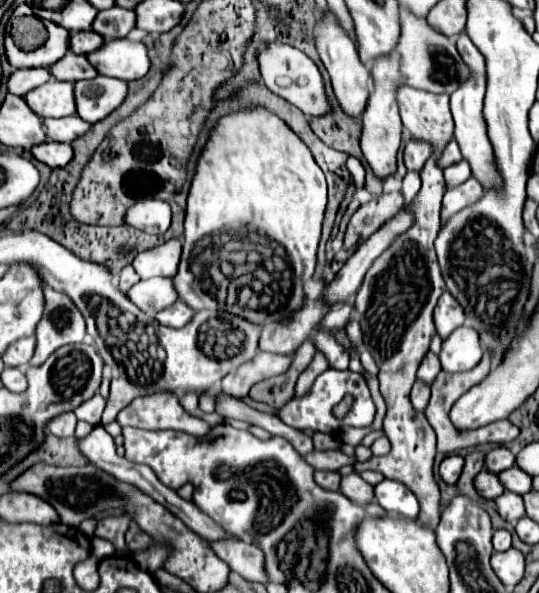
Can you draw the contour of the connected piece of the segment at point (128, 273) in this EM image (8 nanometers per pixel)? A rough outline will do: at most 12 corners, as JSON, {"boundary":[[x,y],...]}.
{"boundary":[[125,266],[119,274],[119,290],[127,292],[139,282],[133,266]]}

